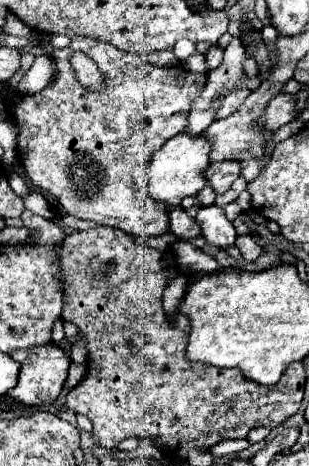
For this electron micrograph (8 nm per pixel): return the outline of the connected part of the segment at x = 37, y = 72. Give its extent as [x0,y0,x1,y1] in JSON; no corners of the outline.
[16,56,56,94]

